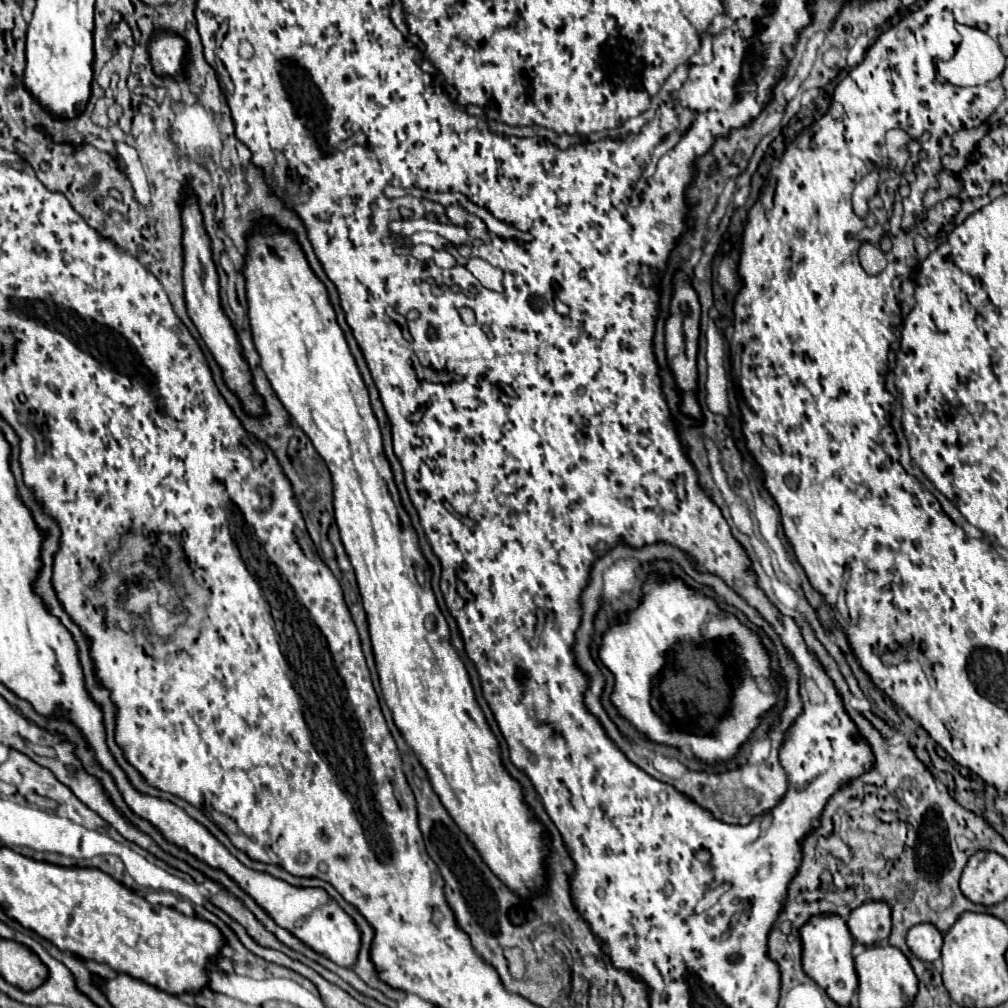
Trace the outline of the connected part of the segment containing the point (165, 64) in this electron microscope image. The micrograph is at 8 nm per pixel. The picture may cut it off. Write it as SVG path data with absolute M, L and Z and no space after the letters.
M169 32L157 34L149 46L151 62L157 74L169 74L175 78L183 78L183 52L185 52L185 40L179 36L173 36Z

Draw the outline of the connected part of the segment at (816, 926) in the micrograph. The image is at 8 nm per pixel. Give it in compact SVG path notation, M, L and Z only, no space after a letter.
M817 914L801 926L803 970L813 978L837 1004L851 1004L851 996L857 990L857 972L853 966L853 936L847 922L839 914Z

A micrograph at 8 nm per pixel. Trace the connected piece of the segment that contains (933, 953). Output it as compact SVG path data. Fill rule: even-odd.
M917 924L907 934L909 950L925 962L933 962L941 956L943 934L933 924Z

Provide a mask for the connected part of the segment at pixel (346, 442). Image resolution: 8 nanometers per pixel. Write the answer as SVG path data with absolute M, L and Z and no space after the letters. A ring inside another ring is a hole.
M265 228L263 234L259 232L253 232L251 238L249 238L249 254L247 254L247 260L245 260L245 278L247 278L247 302L249 302L249 320L251 320L251 332L253 332L253 342L255 342L255 348L261 356L261 368L265 370L273 390L277 392L279 400L283 402L285 410L297 420L297 424L301 426L301 430L309 436L309 440L313 442L315 450L319 452L319 456L325 460L329 472L331 472L331 478L333 478L333 508L335 508L335 522L339 526L339 534L341 534L341 540L343 540L343 546L345 546L345 552L355 568L355 578L357 578L357 586L359 586L359 592L361 592L361 600L363 600L363 608L365 608L365 614L367 614L367 624L369 624L369 636L371 636L371 646L373 646L373 656L375 656L375 666L377 666L377 674L379 674L379 682L381 682L381 692L383 692L383 698L393 714L393 720L395 720L395 726L401 730L403 738L407 740L407 744L413 748L413 752L417 754L419 762L423 764L423 768L427 770L429 774L429 780L431 780L431 786L433 790L439 794L443 806L447 808L447 812L451 814L451 818L457 822L457 826L467 834L467 838L473 842L473 846L481 852L483 860L489 864L489 868L499 876L499 880L503 884L507 884L515 894L519 896L529 896L533 894L535 890L539 890L545 882L545 868L543 868L543 862L545 862L545 856L547 856L547 840L543 836L543 828L539 822L535 822L533 814L529 812L529 808L525 806L523 802L523 790L521 790L521 784L517 780L513 780L507 770L503 768L501 764L501 754L499 754L499 742L497 738L493 736L491 728L487 726L485 722L485 716L481 712L481 708L477 706L475 702L475 694L473 694L473 686L469 682L469 676L467 676L467 670L463 666L463 662L459 660L459 656L455 654L451 642L449 642L449 628L447 628L447 622L445 622L445 616L441 614L439 606L437 606L437 600L435 600L435 594L431 590L431 570L427 568L427 584L421 586L415 578L415 570L413 570L413 564L419 564L419 566L427 566L427 560L423 558L421 554L421 548L419 548L419 538L417 538L417 532L411 524L411 518L407 514L407 510L403 508L401 504L401 498L399 498L399 490L395 486L395 478L393 478L393 472L391 472L391 466L389 466L389 460L385 458L385 452L383 452L383 438L381 438L381 430L379 430L379 424L377 424L377 418L373 414L373 408L371 408L371 402L369 402L369 394L367 394L367 388L365 388L365 382L357 370L357 364L349 352L349 346L347 346L347 340L343 336L343 330L339 328L337 320L335 320L335 312L333 312L333 306L329 302L329 296L327 296L327 288L323 286L323 282L311 272L303 252L299 250L293 234L283 234L279 232L277 228Z

